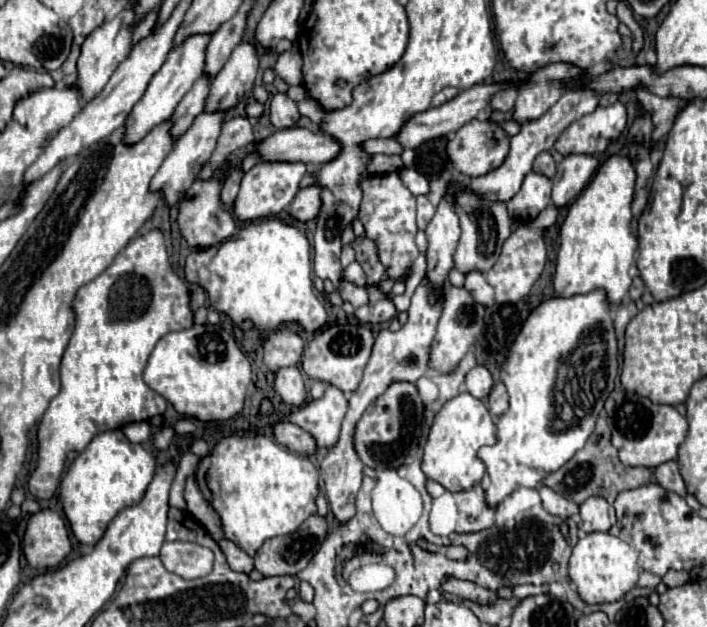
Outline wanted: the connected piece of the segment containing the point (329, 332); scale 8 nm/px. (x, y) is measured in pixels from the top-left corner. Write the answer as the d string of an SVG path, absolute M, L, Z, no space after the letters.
M332 325L320 329L302 359L302 367L310 379L320 379L324 383L334 383L344 393L352 393L362 381L362 371L368 363L370 351L374 345L374 333L368 325Z

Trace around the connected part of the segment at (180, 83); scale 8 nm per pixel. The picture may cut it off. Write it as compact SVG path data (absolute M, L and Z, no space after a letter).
M192 35L180 47L174 47L170 51L166 63L150 79L146 93L132 107L132 111L126 119L126 125L124 125L126 127L126 133L124 133L124 143L126 145L138 143L150 129L154 129L156 125L160 125L160 123L164 123L166 119L172 117L174 107L182 101L182 95L186 95L186 91L190 91L194 81L204 73L202 67L204 67L204 59L206 59L206 43L210 43L210 35Z

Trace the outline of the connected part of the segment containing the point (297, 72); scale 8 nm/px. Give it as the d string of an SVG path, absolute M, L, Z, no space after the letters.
M292 41L292 47L278 55L274 73L282 77L288 85L300 85L302 83L302 55L298 51L296 41Z

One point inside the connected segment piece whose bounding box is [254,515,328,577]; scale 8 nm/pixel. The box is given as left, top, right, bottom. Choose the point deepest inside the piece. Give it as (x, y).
(286, 555)

